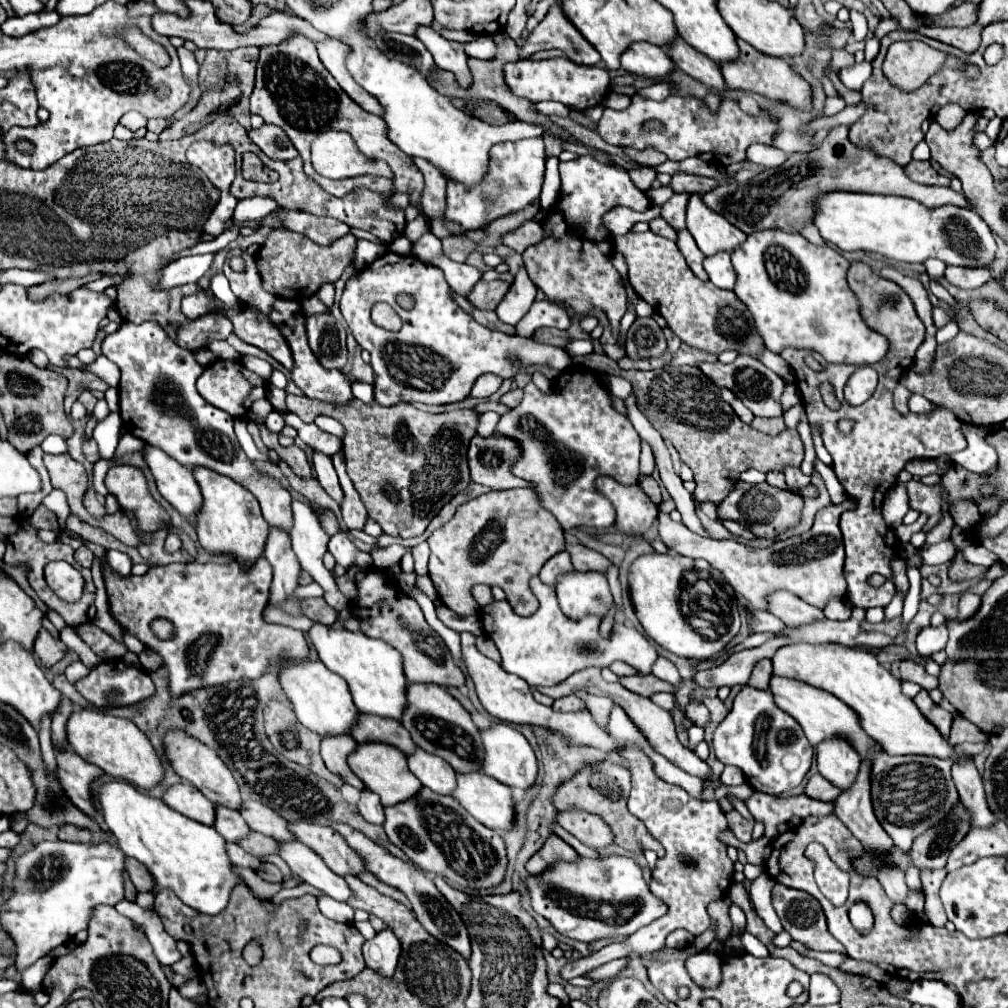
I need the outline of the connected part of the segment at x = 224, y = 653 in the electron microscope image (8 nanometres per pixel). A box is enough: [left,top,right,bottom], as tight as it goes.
[104,556,308,698]

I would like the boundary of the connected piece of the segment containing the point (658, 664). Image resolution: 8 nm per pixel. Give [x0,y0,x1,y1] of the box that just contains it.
[652,656,682,686]

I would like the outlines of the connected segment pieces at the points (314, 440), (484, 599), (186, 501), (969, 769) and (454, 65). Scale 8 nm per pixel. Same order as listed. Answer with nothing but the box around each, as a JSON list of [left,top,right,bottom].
[[282,412,342,456],[472,584,492,606],[142,444,202,522],[952,760,996,826],[416,26,472,88]]

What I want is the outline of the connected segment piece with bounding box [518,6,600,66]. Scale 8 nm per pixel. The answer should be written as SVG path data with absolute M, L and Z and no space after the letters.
M552 6L548 16L530 32L530 36L524 40L520 48L518 58L526 60L534 52L550 48L560 48L576 64L594 66L600 62L594 46L590 46L586 38L582 38L582 34L578 34L578 30L574 30L574 26L566 22L566 16L562 14L560 6Z

